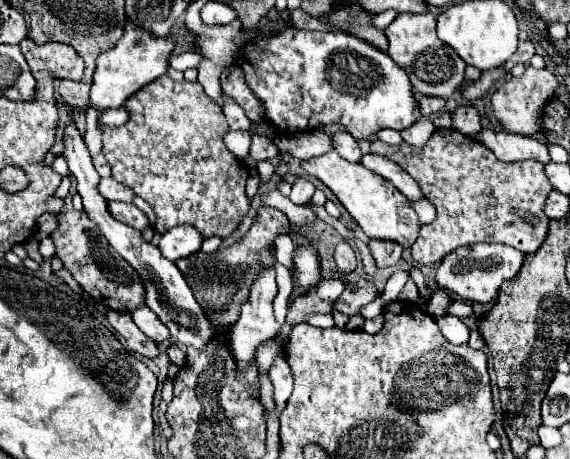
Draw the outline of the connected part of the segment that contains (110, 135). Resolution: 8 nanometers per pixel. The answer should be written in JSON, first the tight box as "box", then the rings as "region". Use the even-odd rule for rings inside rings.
{"box":[98,74,250,238],"region":[[[166,74],[142,88],[138,96],[130,96],[126,108],[130,110],[128,124],[110,128],[98,122],[98,128],[104,134],[102,154],[112,166],[112,178],[132,188],[136,196],[144,198],[154,208],[156,232],[164,234],[168,228],[192,224],[204,238],[228,238],[248,216],[250,200],[246,196],[248,170],[224,144],[224,134],[230,132],[230,126],[222,108],[206,96],[198,80],[174,82]]]}

